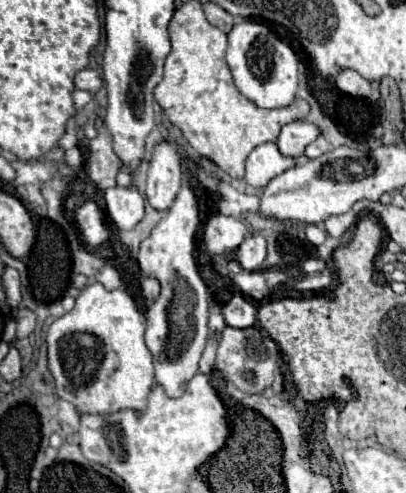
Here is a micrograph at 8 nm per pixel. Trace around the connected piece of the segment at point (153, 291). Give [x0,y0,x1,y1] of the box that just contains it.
[142,277,160,301]

